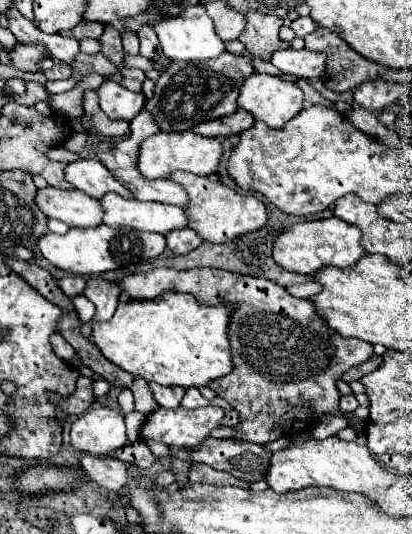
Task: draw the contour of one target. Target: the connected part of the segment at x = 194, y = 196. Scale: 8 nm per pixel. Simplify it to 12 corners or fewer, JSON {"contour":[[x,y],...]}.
{"contour":[[173,172],[187,190],[187,228],[231,242],[263,228],[267,208],[215,178]]}

